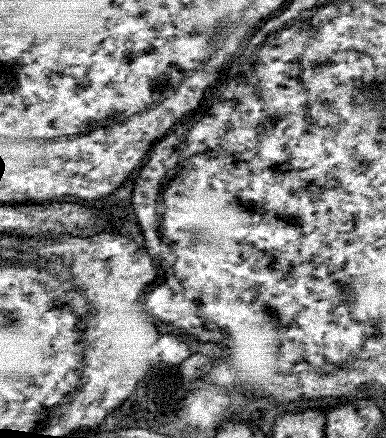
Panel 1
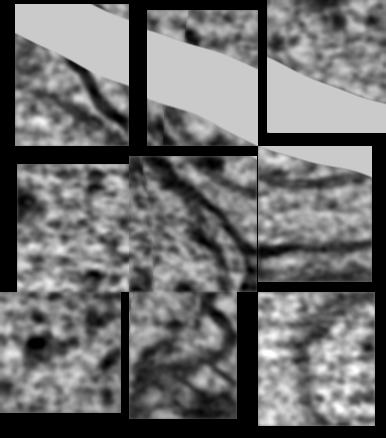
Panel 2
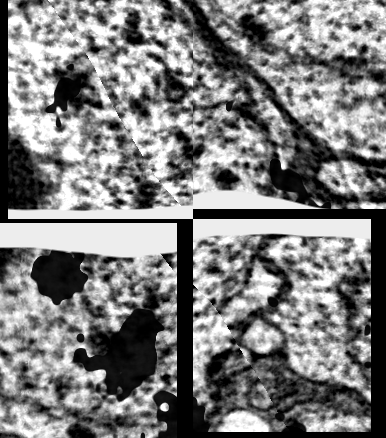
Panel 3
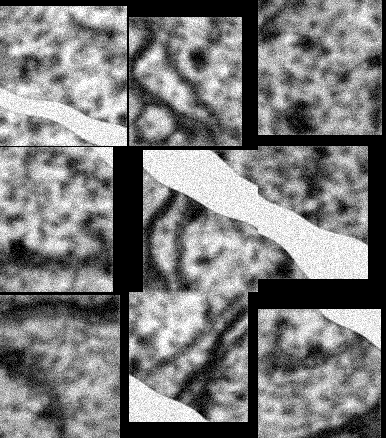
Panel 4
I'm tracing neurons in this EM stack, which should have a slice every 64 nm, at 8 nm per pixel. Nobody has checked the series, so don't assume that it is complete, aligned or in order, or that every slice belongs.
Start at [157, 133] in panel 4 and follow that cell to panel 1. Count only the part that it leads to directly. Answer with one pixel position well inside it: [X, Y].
[167, 348]

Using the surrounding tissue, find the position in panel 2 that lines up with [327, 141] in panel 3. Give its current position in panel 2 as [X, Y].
[265, 239]

